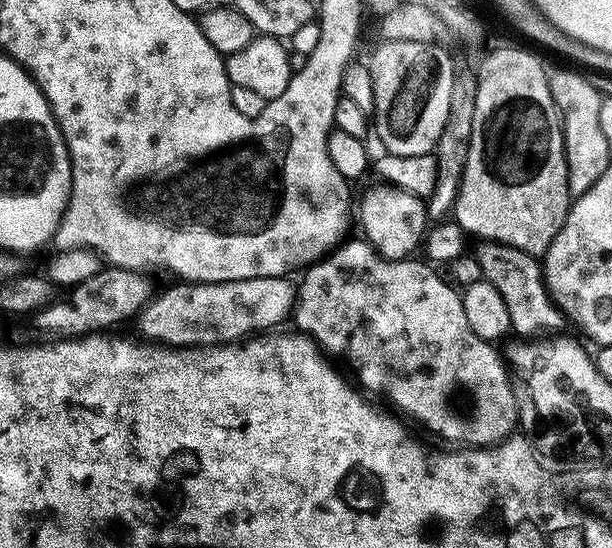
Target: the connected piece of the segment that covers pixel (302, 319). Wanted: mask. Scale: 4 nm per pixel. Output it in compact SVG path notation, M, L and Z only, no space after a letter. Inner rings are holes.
M360 240L360 242L355 241L353 243L350 243L350 241L344 242L341 246L337 247L331 254L328 254L326 257L310 264L310 266L308 266L306 270L302 272L302 275L303 280L301 280L300 283L297 283L297 298L293 308L293 320L295 319L296 325L299 326L296 328L298 328L298 330L302 332L302 334L311 336L311 338L319 344L320 348L322 348L322 350L326 352L328 356L336 357L335 355L340 355L341 358L347 359L348 365L351 366L357 374L359 374L360 381L363 382L369 390L376 391L377 394L384 395L384 397L387 399L392 399L392 401L395 402L401 410L408 411L408 413L413 415L419 422L424 423L424 425L427 426L433 434L440 435L440 437L443 439L448 439L448 441L451 442L448 444L451 445L466 445L468 448L489 447L494 444L503 442L504 439L508 438L508 436L510 436L512 432L516 430L515 410L517 410L517 404L515 401L515 387L513 386L513 380L509 374L509 368L506 362L504 362L504 360L501 358L500 352L498 350L494 351L494 349L491 348L494 346L492 346L492 344L488 342L488 340L482 339L481 337L477 337L477 333L473 333L473 329L469 329L469 321L465 317L465 309L463 308L463 301L460 292L456 290L456 288L452 286L452 284L448 282L446 278L444 278L445 280L443 280L442 277L439 276L433 268L426 267L426 265L423 263L418 263L418 261L415 260L415 257L408 257L406 259L384 259L383 256L380 255L379 252L371 246L370 243Z

